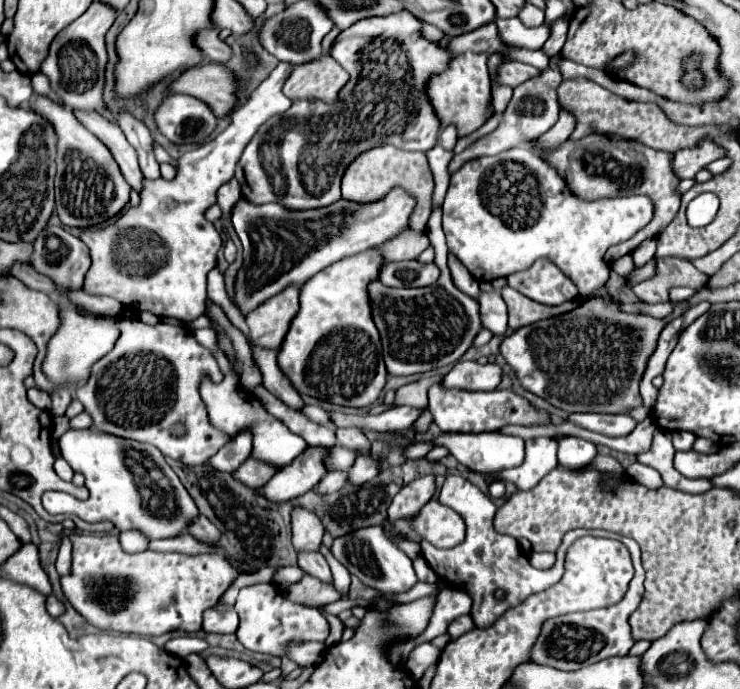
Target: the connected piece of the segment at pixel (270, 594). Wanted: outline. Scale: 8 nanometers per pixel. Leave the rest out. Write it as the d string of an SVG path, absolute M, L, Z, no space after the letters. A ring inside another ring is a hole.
M260 583L252 587L244 587L236 599L236 613L240 617L240 627L236 631L238 641L258 653L268 653L276 657L284 657L284 647L290 641L318 641L324 643L330 627L328 621L320 615L318 609L306 607L300 615L300 605L286 599L280 591L274 589L272 583Z

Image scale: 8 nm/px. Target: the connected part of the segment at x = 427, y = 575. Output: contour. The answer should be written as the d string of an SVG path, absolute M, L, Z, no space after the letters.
M422 556L413 561L413 567L420 582L434 583L438 580L438 576Z

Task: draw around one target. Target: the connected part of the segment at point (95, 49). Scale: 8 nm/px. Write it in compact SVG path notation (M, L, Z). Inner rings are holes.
M94 1L84 15L80 15L74 23L70 23L66 29L62 29L52 45L50 45L50 55L46 63L42 63L42 73L50 79L50 85L54 91L60 95L60 99L72 107L72 109L82 109L82 111L98 111L100 115L106 115L106 119L114 121L112 113L106 111L102 103L102 87L104 87L104 69L106 69L106 45L104 45L104 35L112 27L118 11L110 7L108 3Z

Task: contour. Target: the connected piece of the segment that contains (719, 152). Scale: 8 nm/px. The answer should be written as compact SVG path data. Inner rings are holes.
M704 137L692 149L680 149L674 155L674 171L680 179L692 179L700 169L710 165L712 161L724 157L724 147L716 145L712 139Z

